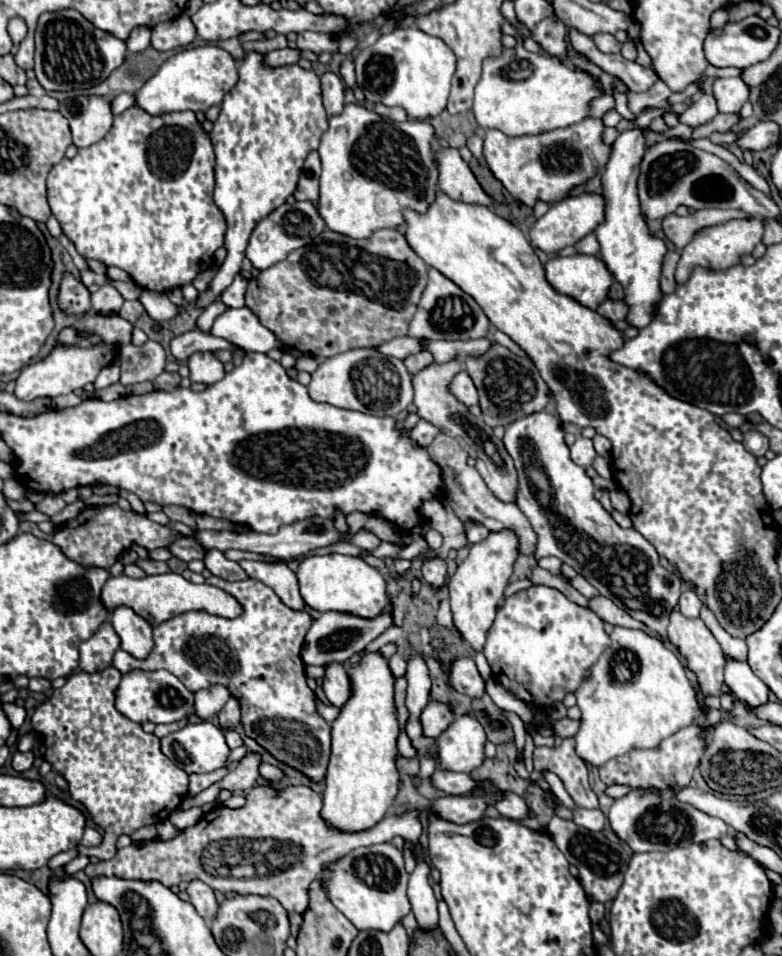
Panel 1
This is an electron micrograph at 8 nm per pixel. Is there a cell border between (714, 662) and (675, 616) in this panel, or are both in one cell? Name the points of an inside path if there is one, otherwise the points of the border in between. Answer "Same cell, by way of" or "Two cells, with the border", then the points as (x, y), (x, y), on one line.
Same cell, by way of (692, 638)

